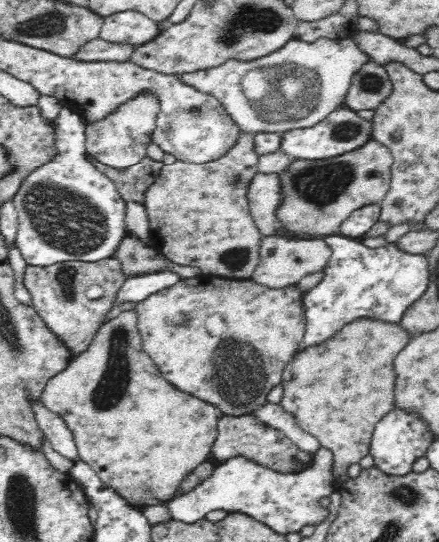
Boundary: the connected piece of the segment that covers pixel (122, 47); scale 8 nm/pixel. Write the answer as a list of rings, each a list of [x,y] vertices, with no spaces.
[[[91,40],[77,48],[77,52],[69,58],[77,62],[129,62],[135,48],[127,44],[111,44],[105,40]]]

